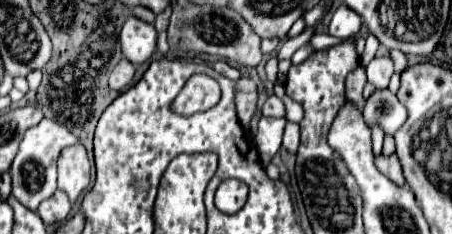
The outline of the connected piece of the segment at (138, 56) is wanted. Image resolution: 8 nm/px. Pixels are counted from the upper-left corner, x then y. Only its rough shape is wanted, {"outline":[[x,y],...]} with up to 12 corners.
{"outline":[[129,17],[121,29],[123,55],[145,63],[157,49],[157,31]]}

